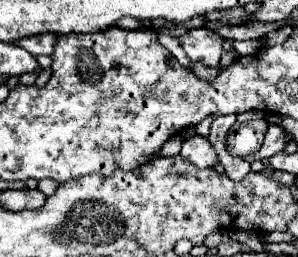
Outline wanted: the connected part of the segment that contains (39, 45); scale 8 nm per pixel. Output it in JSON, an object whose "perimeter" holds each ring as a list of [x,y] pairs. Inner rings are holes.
{"perimeter":[[[52,33],[40,34],[38,36],[28,36],[24,40],[18,40],[16,44],[24,50],[28,50],[32,56],[38,54],[50,54],[54,44],[56,44],[57,35]]]}

